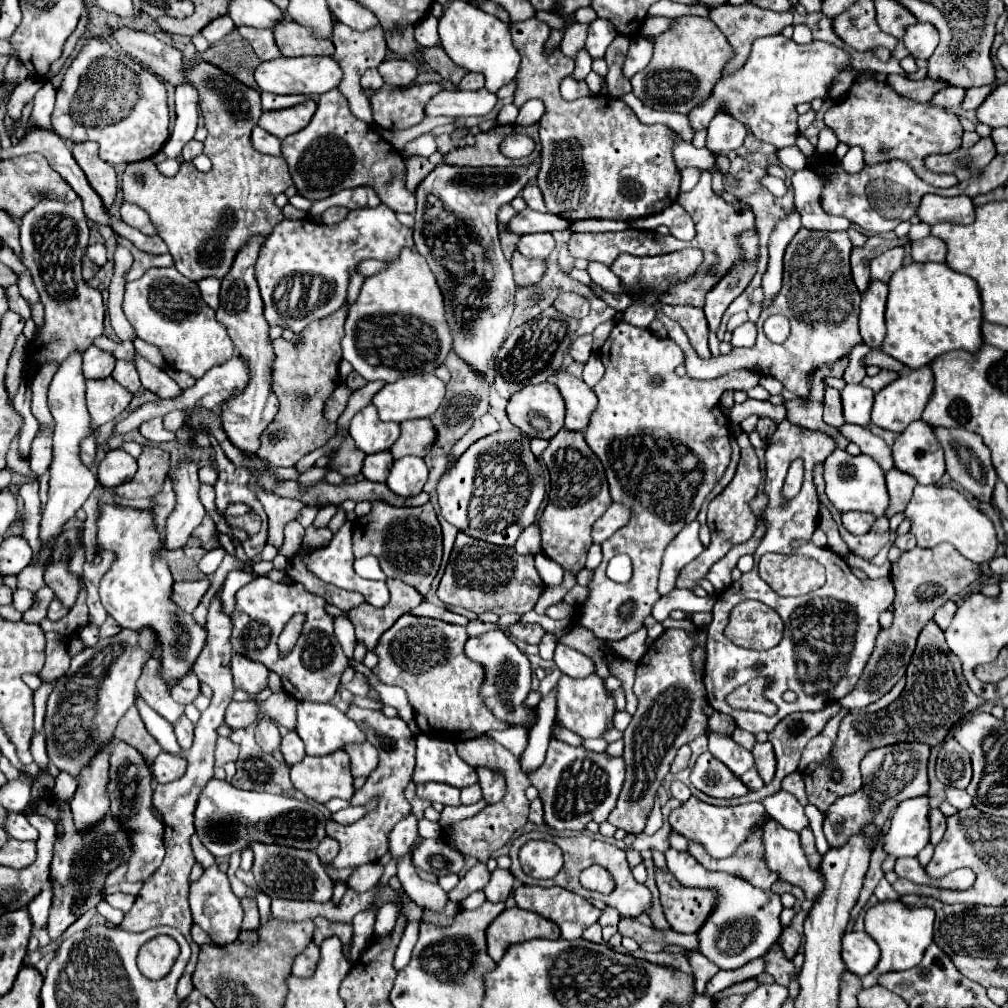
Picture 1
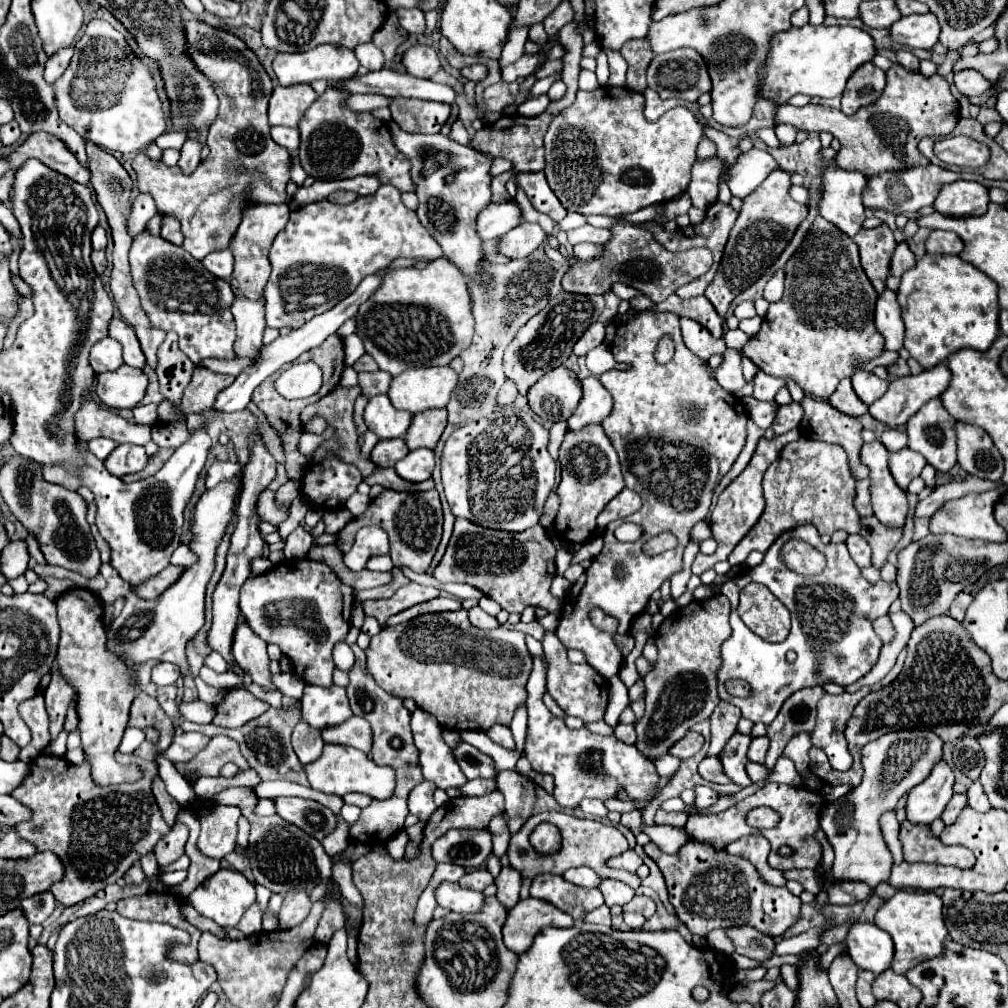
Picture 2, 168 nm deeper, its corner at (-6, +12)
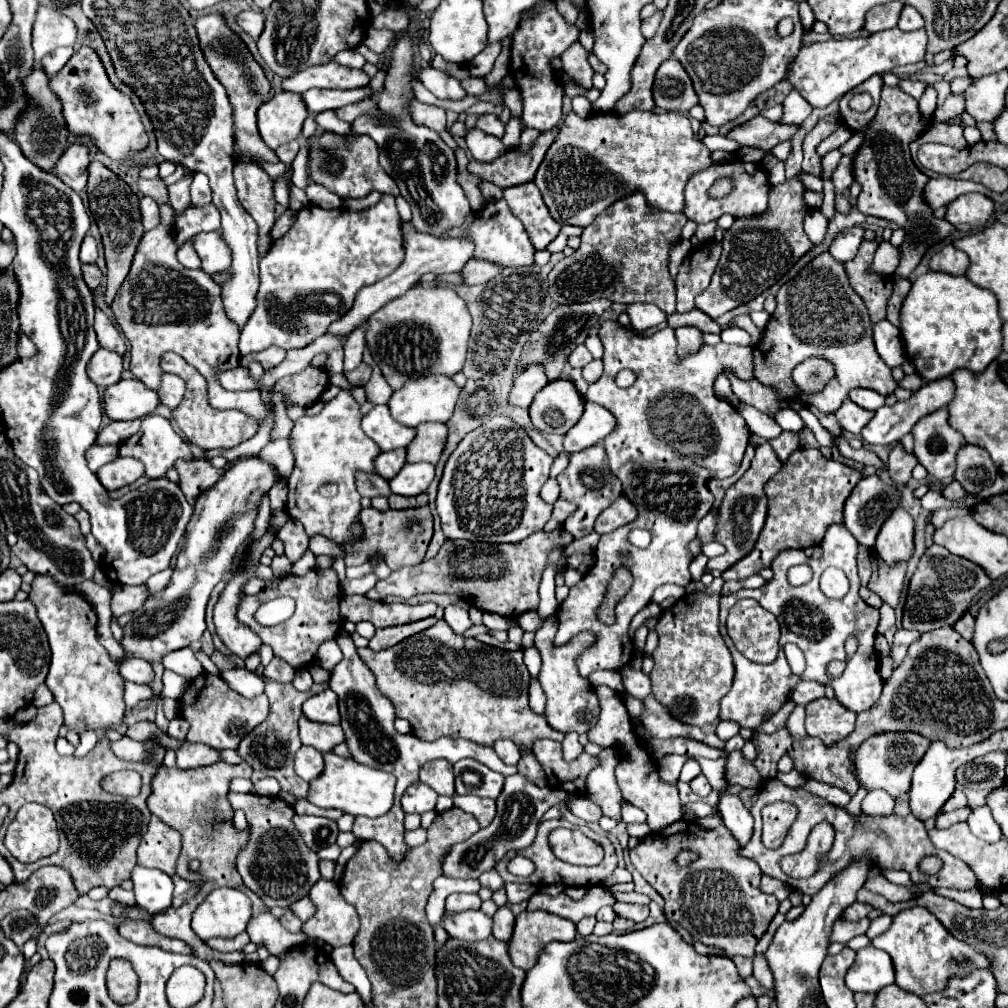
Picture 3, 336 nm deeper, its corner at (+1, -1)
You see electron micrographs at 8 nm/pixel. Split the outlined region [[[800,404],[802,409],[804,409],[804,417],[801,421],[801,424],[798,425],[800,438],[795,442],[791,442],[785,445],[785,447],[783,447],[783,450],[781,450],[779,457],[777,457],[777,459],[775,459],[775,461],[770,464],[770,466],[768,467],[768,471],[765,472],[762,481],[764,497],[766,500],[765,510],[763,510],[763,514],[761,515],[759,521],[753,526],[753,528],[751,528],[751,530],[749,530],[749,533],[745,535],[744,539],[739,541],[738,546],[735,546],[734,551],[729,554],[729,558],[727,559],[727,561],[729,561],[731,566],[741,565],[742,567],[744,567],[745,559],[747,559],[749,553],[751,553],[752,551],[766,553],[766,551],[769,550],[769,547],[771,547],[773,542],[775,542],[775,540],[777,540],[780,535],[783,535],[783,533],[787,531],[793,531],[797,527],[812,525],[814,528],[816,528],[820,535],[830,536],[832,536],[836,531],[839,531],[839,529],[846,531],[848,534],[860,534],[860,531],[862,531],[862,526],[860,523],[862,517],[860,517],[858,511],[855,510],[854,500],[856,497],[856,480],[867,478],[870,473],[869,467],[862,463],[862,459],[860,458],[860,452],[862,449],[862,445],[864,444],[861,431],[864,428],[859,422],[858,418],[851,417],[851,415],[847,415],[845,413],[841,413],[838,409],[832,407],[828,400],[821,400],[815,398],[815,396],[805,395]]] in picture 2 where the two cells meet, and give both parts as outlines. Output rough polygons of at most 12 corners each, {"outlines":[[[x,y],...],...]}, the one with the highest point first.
{"outlines":[[[805,395],[800,436],[841,445],[855,480],[862,463],[864,428],[828,400]],[[802,437],[765,472],[765,510],[727,561],[780,535],[860,534],[841,445]]]}

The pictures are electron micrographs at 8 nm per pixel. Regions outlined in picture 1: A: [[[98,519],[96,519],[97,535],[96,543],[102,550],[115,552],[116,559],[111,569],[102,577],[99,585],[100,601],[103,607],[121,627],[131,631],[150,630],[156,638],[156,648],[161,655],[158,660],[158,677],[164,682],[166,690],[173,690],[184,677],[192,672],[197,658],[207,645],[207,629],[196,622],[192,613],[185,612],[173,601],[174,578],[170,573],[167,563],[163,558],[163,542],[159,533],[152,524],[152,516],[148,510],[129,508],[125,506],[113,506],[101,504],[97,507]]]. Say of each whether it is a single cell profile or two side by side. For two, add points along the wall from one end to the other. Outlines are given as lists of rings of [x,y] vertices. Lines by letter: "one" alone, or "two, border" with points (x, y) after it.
A: one

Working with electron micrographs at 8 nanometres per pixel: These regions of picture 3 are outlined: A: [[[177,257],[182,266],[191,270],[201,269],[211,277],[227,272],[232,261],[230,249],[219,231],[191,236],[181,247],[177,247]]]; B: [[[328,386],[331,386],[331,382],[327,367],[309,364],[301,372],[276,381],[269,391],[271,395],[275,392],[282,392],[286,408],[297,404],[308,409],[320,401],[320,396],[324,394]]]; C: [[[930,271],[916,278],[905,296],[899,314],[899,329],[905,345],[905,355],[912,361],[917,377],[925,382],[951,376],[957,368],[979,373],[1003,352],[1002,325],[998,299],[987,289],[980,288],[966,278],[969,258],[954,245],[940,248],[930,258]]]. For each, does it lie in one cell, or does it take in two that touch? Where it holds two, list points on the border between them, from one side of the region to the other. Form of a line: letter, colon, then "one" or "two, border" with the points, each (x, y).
A: two, border (192, 239), (192, 247), (199, 258), (201, 268)
B: one
C: two, border (930, 270), (946, 271), (953, 275), (964, 275)

